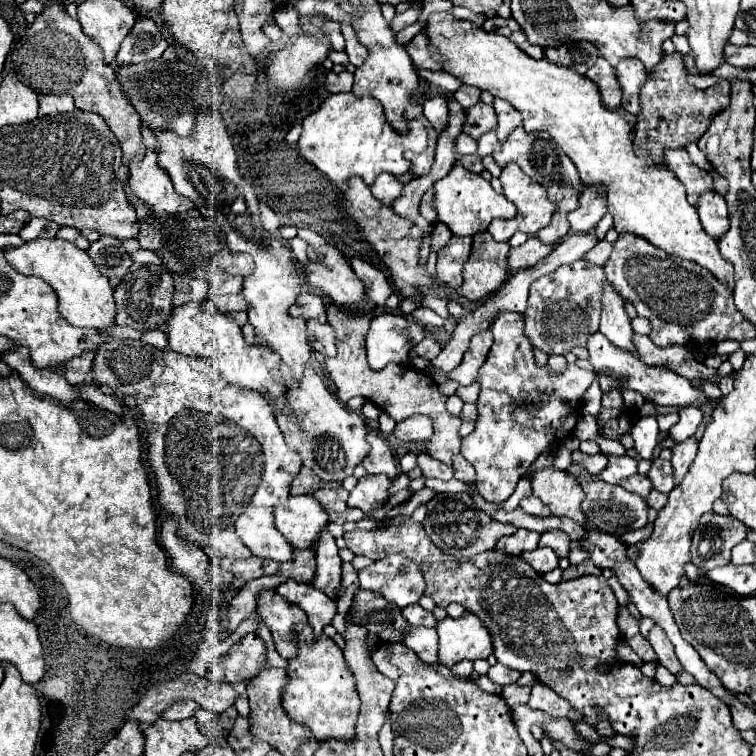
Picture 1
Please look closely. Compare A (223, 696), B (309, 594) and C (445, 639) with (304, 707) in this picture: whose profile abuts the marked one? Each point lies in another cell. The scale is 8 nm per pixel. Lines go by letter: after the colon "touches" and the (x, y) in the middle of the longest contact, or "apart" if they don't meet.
A: apart
B: touches (312, 630)
C: apart

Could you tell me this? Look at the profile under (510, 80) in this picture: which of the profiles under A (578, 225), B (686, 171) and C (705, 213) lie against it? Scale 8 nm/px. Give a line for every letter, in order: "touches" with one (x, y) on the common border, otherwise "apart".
A: touches (603, 192)
B: touches (682, 185)
C: touches (703, 227)

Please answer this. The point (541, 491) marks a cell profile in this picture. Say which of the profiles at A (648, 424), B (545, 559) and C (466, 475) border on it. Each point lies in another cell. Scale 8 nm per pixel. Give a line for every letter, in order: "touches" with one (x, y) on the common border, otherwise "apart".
A: apart
B: apart
C: apart

